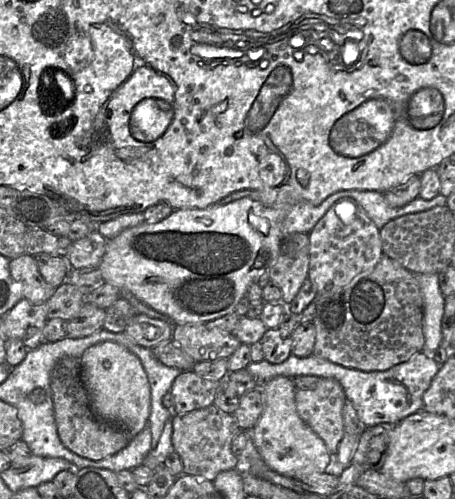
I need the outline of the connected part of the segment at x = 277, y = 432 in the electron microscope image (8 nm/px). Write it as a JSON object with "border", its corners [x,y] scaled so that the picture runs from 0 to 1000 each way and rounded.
{"border":[[[609,754],[567,778],[578,786],[582,818],[554,860],[554,878],[587,934],[618,952],[651,960],[686,948],[730,948],[745,956],[756,938],[734,928],[734,914],[721,904],[712,884],[653,828],[653,780],[640,760]]]}

